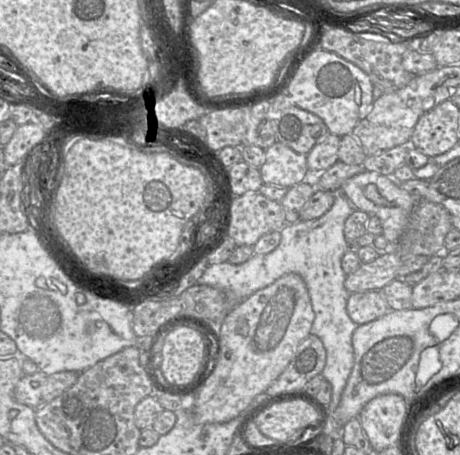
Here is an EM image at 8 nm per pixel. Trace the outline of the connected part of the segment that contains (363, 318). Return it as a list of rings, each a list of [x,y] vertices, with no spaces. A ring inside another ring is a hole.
[[[381,290],[350,293],[347,300],[347,313],[357,325],[379,319],[389,311]]]

